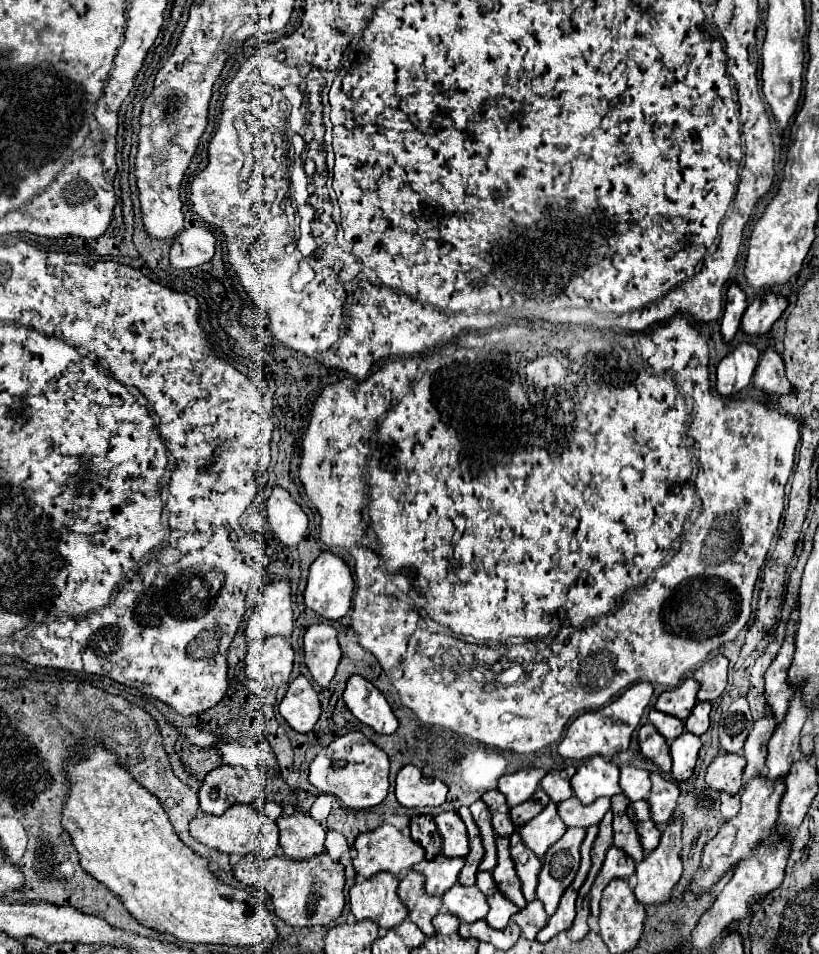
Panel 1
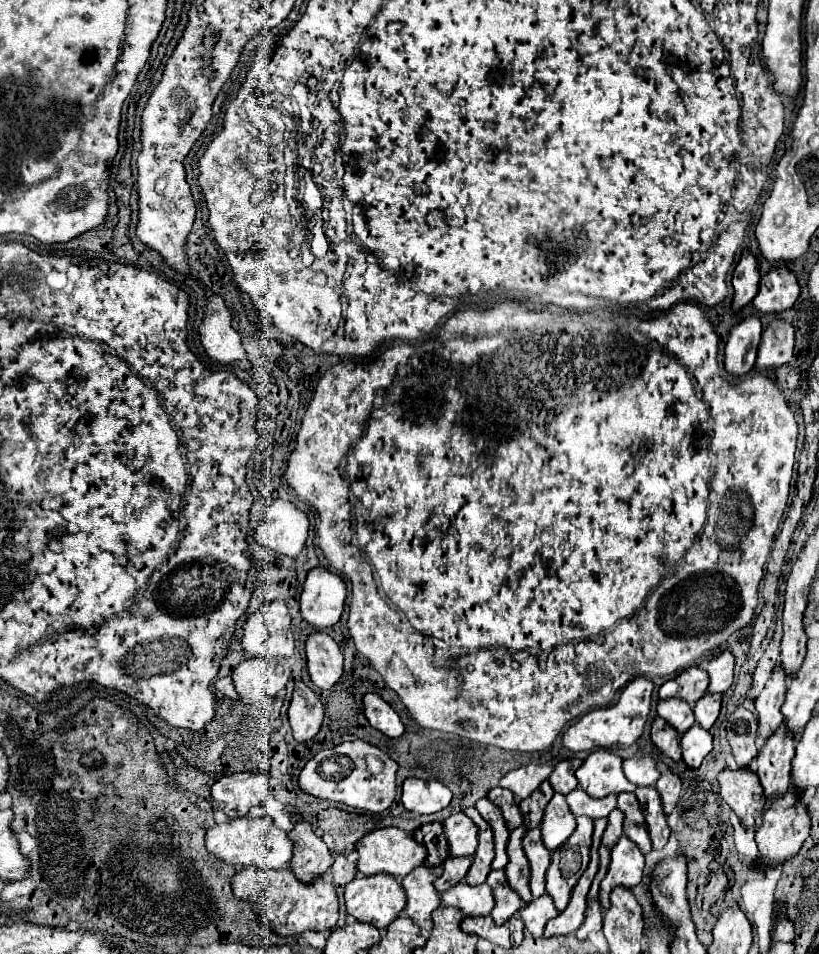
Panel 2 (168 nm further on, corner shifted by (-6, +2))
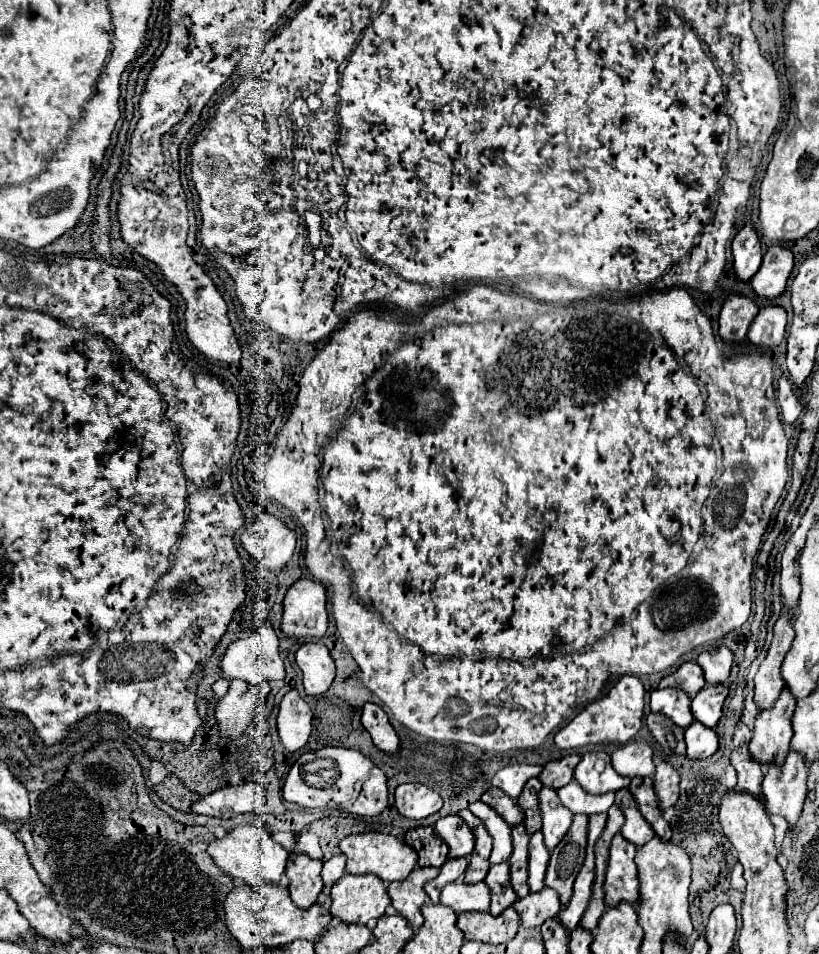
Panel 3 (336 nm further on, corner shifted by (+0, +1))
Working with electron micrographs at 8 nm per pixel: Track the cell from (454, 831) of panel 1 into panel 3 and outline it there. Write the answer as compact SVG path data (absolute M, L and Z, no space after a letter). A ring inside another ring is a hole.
M460 816L440 818L434 826L436 834L450 846L450 858L470 856L474 850L474 834Z

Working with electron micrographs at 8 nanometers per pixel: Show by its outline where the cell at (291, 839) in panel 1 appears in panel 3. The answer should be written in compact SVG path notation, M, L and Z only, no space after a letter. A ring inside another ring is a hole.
M290 854L286 864L286 876L290 880L288 892L292 902L298 908L310 908L318 894L322 892L322 878L320 878L322 862L312 860L306 854Z

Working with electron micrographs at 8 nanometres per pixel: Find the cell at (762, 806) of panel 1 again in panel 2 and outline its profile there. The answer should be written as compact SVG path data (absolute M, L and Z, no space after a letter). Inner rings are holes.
M778 729L758 753L756 775L768 799L782 797L790 787L790 769L794 759L794 737L786 729Z

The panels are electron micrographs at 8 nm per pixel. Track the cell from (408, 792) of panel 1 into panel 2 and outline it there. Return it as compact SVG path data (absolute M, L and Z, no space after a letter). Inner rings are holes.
M408 777L402 787L402 803L408 811L430 815L442 811L452 801L452 791L440 781L424 781Z

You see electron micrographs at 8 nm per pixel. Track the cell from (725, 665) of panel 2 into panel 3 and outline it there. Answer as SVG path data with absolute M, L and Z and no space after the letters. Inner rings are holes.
M726 646L704 650L698 656L698 664L702 666L704 678L708 684L724 684L730 674L732 662L734 662L734 656Z

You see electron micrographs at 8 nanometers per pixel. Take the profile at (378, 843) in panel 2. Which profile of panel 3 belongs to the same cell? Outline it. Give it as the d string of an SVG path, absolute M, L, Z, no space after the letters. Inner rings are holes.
M364 832L364 834L346 836L340 842L340 850L348 858L348 864L346 864L348 874L376 874L378 878L382 878L384 884L408 878L408 874L414 870L418 860L416 852L404 840L398 840L390 834L380 834L380 832Z

